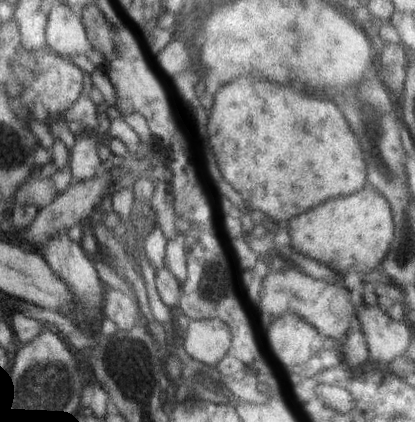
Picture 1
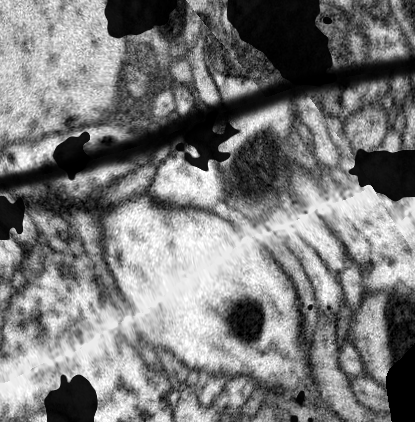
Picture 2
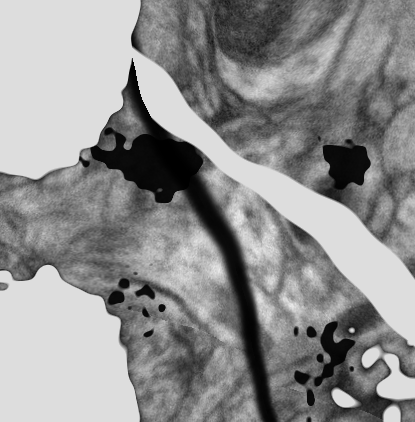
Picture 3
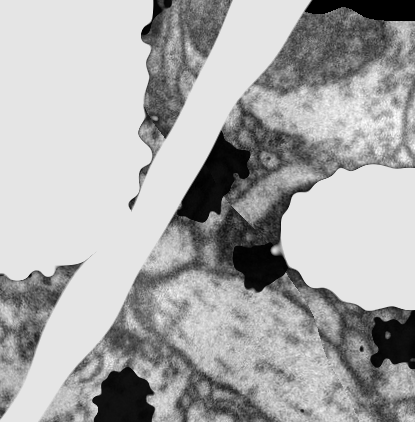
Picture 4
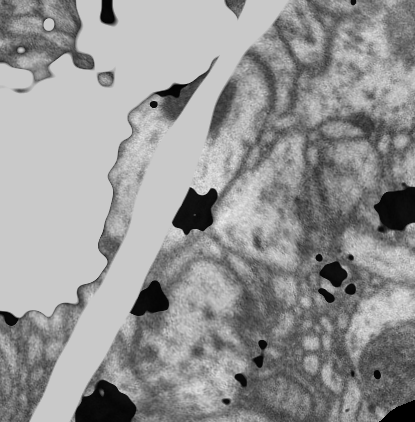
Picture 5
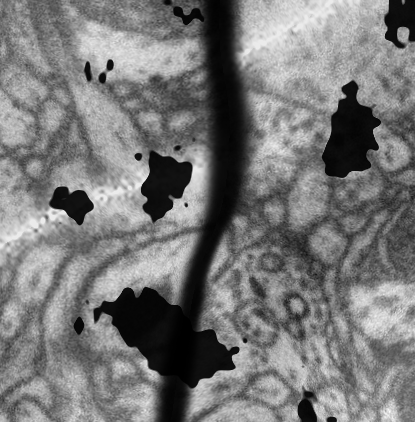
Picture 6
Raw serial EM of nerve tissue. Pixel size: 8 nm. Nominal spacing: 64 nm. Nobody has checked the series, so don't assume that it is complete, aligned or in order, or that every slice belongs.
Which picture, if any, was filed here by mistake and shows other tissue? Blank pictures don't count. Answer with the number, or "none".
1

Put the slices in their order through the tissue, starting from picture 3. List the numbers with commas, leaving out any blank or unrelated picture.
3, 5, 6, 2, 4

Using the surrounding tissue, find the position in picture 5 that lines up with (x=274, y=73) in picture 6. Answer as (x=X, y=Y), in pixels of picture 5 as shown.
(x=250, y=413)

